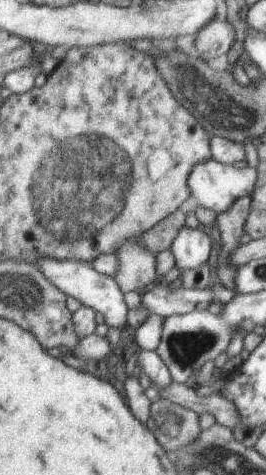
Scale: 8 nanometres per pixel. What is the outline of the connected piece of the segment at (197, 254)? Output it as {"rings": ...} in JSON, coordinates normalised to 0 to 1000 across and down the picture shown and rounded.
{"rings":[[[692,474],[654,499],[635,528],[673,571],[729,568],[778,554],[793,520],[797,509],[774,484],[752,486]]]}

